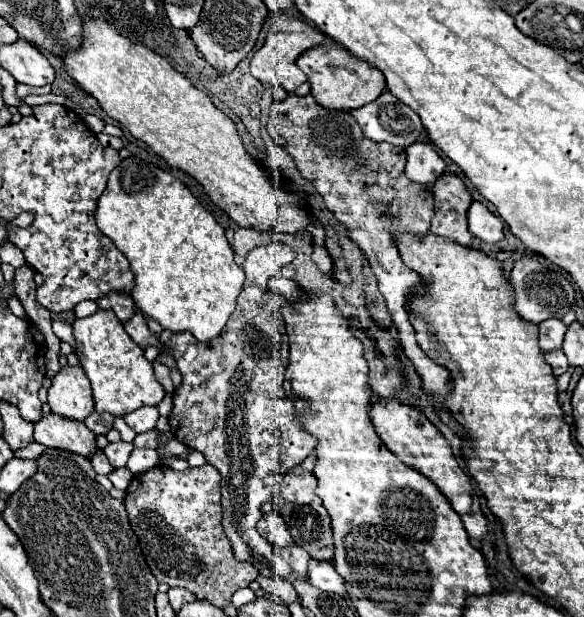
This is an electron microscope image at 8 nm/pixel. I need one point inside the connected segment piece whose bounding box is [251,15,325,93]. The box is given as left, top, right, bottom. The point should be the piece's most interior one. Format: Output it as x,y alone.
288,37

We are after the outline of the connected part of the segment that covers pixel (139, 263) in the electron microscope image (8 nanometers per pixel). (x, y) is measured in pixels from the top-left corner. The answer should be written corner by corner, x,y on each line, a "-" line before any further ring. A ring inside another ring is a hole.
127,157
109,175
107,187
97,201
95,221
99,231
107,235
129,259
135,273
135,289
131,297
141,313
159,321
163,329
173,333
189,331
199,341
215,339
221,333
243,287
243,269
235,263
235,253
225,239
225,229
213,219
209,211
201,207
201,203
179,179
159,169
157,165
145,163
137,157

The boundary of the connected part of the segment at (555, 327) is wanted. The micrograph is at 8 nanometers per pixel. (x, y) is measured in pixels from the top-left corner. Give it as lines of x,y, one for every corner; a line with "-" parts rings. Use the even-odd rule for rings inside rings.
547,319
545,323
539,325
539,347
541,351
551,351
551,349
559,349
563,345
563,337
565,337
567,327
563,325
561,319

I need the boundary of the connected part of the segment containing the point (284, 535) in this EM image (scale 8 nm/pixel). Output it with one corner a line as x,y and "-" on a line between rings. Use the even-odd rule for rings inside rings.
275,507
271,513
261,515
261,519
257,521
257,531
259,531
259,535
261,535
263,539
267,539
273,547
289,547
289,545
295,545
277,507

